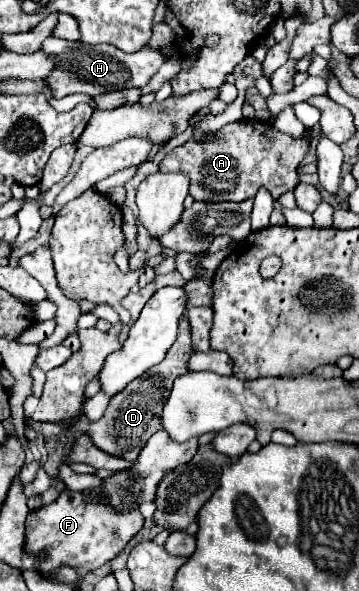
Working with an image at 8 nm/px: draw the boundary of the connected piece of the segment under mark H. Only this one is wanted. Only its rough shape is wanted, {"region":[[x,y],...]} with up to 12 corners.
{"region":[[112,44],[58,54],[54,98],[144,88],[170,58]]}

